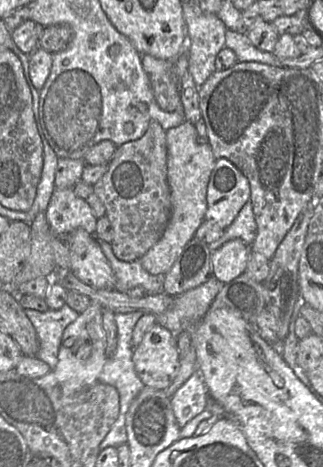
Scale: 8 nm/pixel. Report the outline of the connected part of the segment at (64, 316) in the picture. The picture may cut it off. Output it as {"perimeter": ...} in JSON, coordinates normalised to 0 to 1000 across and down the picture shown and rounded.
{"perimeter":[[[204,651],[176,664],[139,668],[80,662],[77,670],[108,702],[121,749],[115,764],[149,779],[164,792],[180,775],[180,754],[201,702],[245,677]]]}

